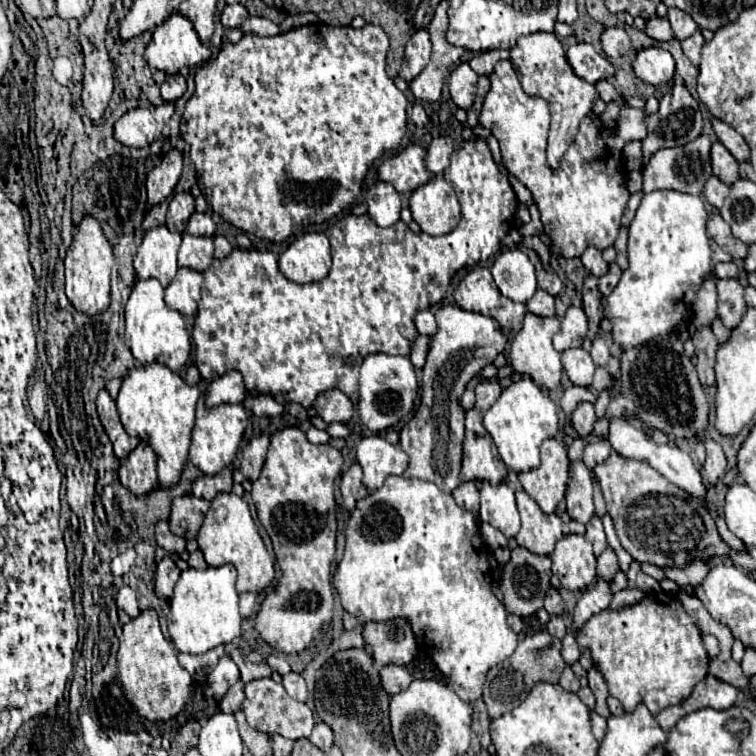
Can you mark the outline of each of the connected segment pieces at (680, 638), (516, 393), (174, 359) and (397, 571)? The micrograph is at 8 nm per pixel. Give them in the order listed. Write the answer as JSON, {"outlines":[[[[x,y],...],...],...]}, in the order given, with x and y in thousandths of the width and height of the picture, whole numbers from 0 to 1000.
{"outlines":[[[[874,780],[853,786],[845,799],[832,804],[787,812],[763,839],[763,849],[766,857],[782,860],[787,881],[806,905],[806,918],[824,931],[827,942],[840,939],[845,929],[853,929],[861,944],[901,931],[938,889],[938,868],[919,820],[890,786]]],[[[694,497],[663,519],[657,532],[642,545],[639,561],[642,561],[644,571],[652,577],[655,590],[657,590],[665,611],[673,616],[673,622],[679,622],[679,624],[705,622],[716,614],[713,611],[716,585],[737,577],[737,571],[739,571],[737,534],[716,511],[710,511],[702,500]]],[[[208,368],[179,373],[165,402],[165,452],[187,481],[210,479],[226,489],[237,489],[247,481],[253,468],[253,444],[245,434],[242,418],[234,410],[221,407],[216,397],[216,378]]],[[[515,630],[509,635],[509,640],[491,651],[485,659],[475,661],[472,664],[472,672],[470,677],[464,680],[462,685],[462,693],[459,693],[459,722],[456,722],[456,733],[454,733],[454,741],[448,743],[446,749],[446,757],[440,762],[440,775],[446,778],[448,788],[451,788],[451,799],[454,804],[467,812],[478,825],[485,825],[485,823],[493,823],[493,820],[517,820],[517,817],[538,817],[544,823],[544,831],[552,841],[552,852],[562,860],[567,860],[573,876],[578,878],[578,884],[594,897],[599,913],[604,915],[604,921],[615,929],[628,929],[634,921],[636,921],[636,913],[639,913],[639,905],[642,905],[642,894],[644,889],[657,881],[660,876],[665,876],[668,870],[673,870],[684,854],[684,839],[673,831],[671,825],[671,812],[668,812],[668,804],[665,799],[655,791],[655,786],[649,783],[649,759],[647,759],[647,741],[644,741],[644,722],[639,720],[636,714],[636,706],[634,706],[634,690],[631,685],[620,677],[620,675],[612,675],[602,667],[599,656],[591,653],[591,651],[583,651],[573,638],[562,638],[562,635],[554,635],[554,632],[533,632],[533,630]]]]}

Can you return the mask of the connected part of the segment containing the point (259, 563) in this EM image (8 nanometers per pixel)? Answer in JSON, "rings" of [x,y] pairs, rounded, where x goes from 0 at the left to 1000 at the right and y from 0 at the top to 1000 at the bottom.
{"rings":[[[308,651],[287,653],[279,664],[276,677],[271,680],[271,690],[261,706],[261,720],[266,730],[271,733],[271,741],[276,749],[295,749],[308,746],[313,751],[313,783],[348,783],[358,775],[364,767],[364,741],[353,730],[340,696],[332,685],[327,664],[321,664]]]}

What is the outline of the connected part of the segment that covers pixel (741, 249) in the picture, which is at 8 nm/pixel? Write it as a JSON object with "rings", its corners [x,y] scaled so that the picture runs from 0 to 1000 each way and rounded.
{"rings":[[[943,280],[943,283],[938,286],[935,310],[938,310],[938,315],[943,315],[959,333],[964,333],[970,341],[980,341],[980,344],[983,344],[983,341],[988,339],[988,328],[991,328],[991,325],[967,310],[964,296],[951,286],[951,280]]]}

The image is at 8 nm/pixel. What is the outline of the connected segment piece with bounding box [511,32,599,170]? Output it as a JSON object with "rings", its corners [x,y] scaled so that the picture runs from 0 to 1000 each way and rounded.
{"rings":[[[708,42],[708,45],[689,48],[684,53],[684,61],[676,66],[676,82],[679,82],[679,90],[687,95],[692,119],[700,127],[724,132],[724,138],[726,138],[729,172],[726,172],[726,188],[724,188],[724,220],[729,220],[729,225],[739,225],[742,206],[761,185],[769,156],[776,153],[776,148],[784,143],[787,132],[792,132],[792,124],[784,111],[766,103],[755,93],[755,87],[750,87],[747,63],[734,45]]]}

